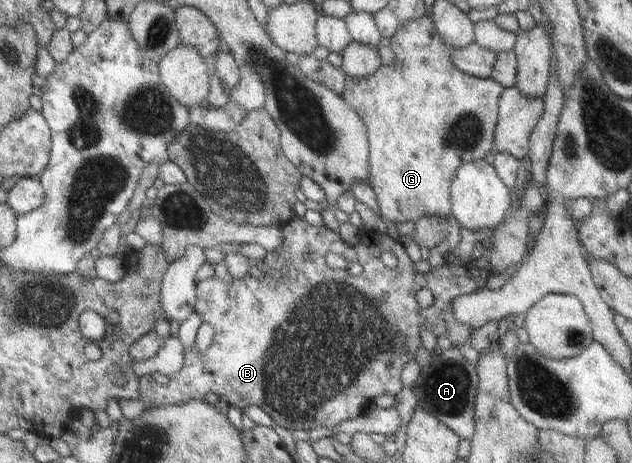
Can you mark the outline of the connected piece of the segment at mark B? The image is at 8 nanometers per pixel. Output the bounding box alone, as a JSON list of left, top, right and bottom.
[140,217,477,431]

